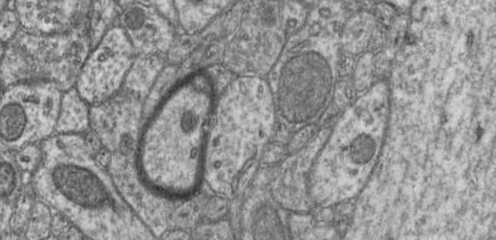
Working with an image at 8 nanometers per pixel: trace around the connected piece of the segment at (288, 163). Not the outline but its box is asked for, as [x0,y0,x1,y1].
[270,127,332,213]

